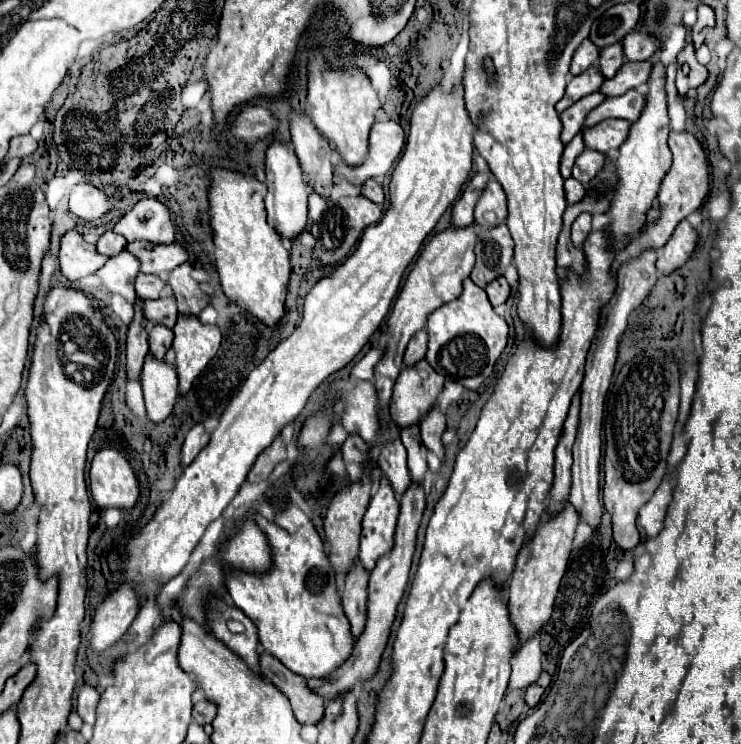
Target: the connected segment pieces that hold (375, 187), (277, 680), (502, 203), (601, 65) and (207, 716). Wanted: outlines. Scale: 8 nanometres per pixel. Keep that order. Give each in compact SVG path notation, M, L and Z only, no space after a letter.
M370 179L364 187L362 187L362 195L378 205L384 203L384 191L382 191L382 185L378 185L374 179Z
M260 649L260 673L270 679L292 703L294 717L300 723L318 723L324 715L324 699L308 691L306 679L288 671L278 659Z
M490 179L474 207L474 221L484 227L496 227L506 221L506 215L506 193L496 179Z
M614 43L610 47L600 49L600 59L598 59L598 71L602 71L602 77L612 79L616 75L616 71L622 67L624 63L624 53L620 43Z
M200 699L194 703L192 707L192 719L198 723L198 725L206 725L206 723L212 723L216 715L216 707L212 703L208 703L206 699Z

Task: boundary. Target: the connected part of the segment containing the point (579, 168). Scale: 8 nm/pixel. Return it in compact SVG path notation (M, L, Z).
M584 149L576 163L574 163L574 169L572 169L572 177L576 181L580 181L582 185L586 185L590 179L594 179L594 175L602 169L604 165L604 155L598 153L598 151L592 151L592 149Z

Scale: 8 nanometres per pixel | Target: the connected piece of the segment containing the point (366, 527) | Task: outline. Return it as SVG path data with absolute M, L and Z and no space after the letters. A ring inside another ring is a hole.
M382 477L378 491L370 499L370 507L366 509L366 523L362 521L362 539L360 539L360 557L358 559L366 571L372 571L378 557L386 555L392 549L396 519L398 519L398 499L390 487L390 481L386 477Z

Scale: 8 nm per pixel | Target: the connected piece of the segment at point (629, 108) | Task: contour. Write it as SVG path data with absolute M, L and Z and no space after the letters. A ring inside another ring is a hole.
M628 91L624 95L618 95L618 97L610 97L610 99L604 99L602 105L598 105L588 117L586 117L586 123L582 125L582 131L594 127L596 123L604 121L604 119L610 119L610 117L622 117L626 121L636 121L640 111L644 107L644 95L638 93L638 91Z

